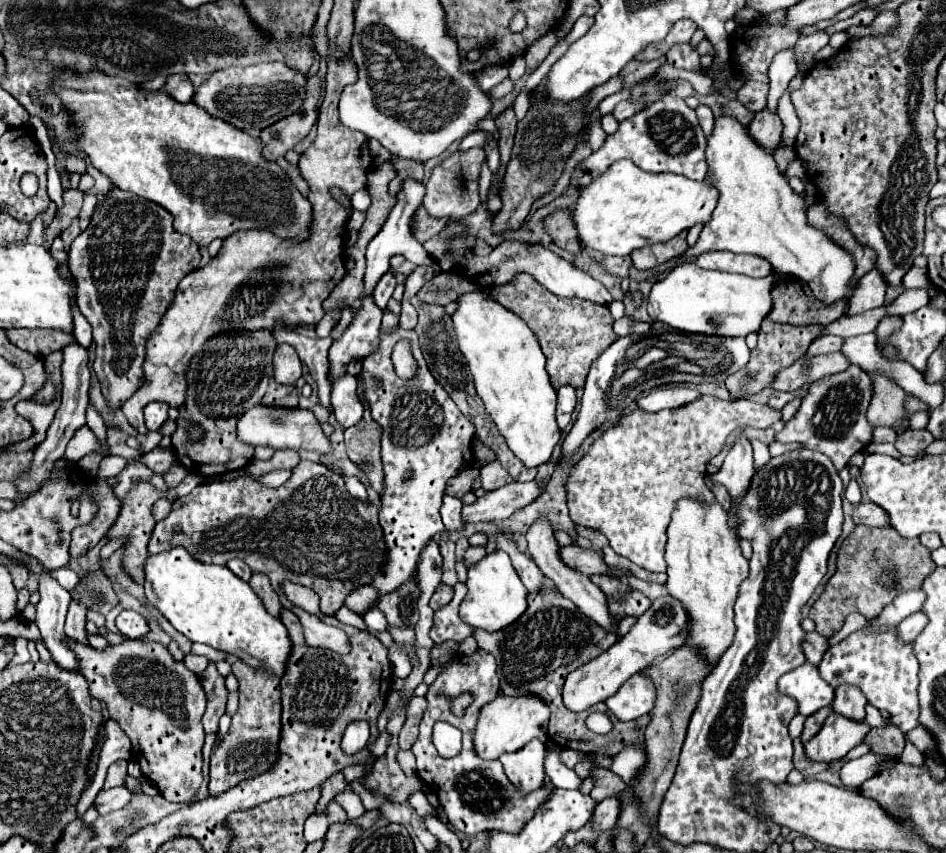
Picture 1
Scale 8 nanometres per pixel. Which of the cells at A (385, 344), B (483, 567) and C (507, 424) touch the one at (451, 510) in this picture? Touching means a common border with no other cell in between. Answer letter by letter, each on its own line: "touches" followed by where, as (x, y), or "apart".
A: touches (440, 513)
B: apart
C: apart

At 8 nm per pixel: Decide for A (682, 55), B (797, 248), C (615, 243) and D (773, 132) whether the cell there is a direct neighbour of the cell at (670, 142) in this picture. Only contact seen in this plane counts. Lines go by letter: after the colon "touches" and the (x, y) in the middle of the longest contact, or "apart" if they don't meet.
A: apart
B: touches (705, 154)
C: touches (642, 170)
D: apart

